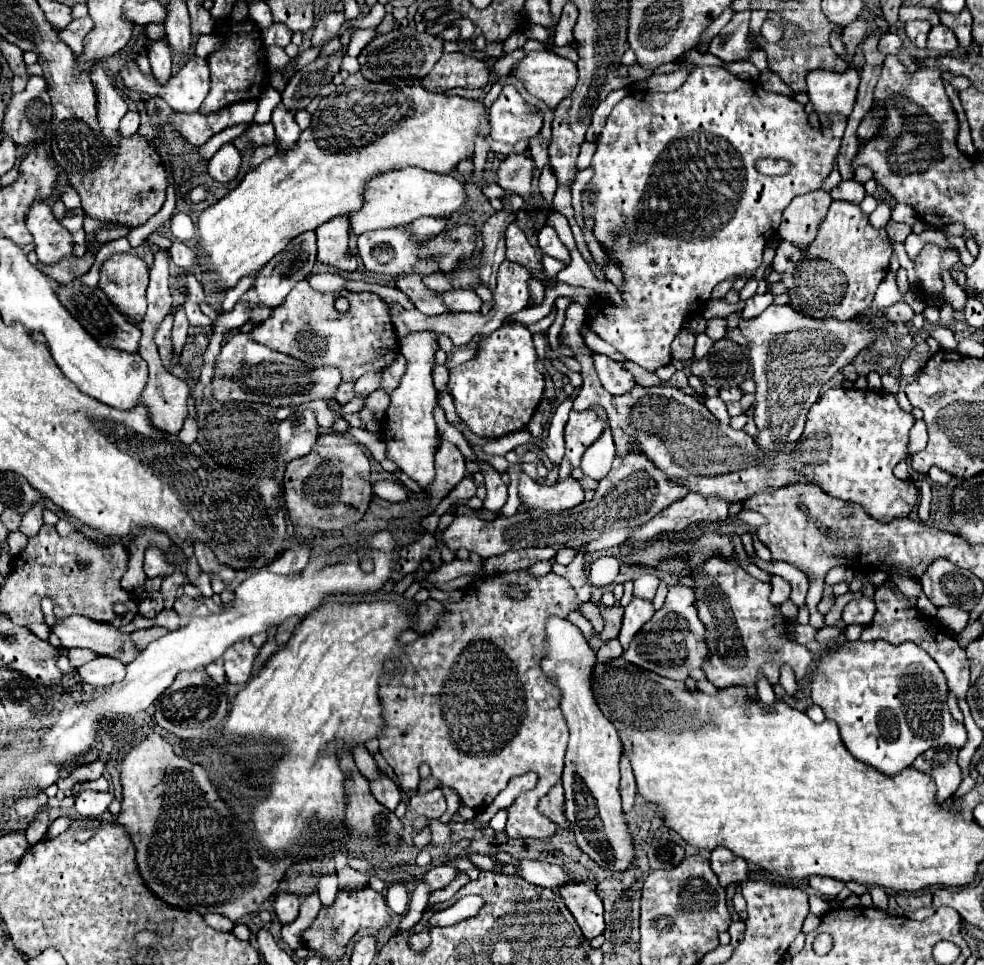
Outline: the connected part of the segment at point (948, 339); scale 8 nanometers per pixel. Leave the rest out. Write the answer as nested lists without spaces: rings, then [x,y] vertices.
[[[929,321],[925,322],[923,330],[931,337],[936,338],[936,340],[942,344],[942,348],[958,352],[958,342],[956,342],[956,338],[954,338],[952,330],[948,330],[948,328],[942,328],[942,326],[936,326]]]

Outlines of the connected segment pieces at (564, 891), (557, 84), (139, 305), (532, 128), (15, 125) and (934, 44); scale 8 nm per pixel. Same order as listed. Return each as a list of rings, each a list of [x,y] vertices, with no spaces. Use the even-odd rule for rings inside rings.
[[[568,882],[558,890],[558,894],[576,918],[586,940],[592,940],[604,932],[602,900],[590,886],[582,882]]]
[[[548,50],[526,54],[516,70],[516,78],[526,84],[526,90],[556,108],[568,98],[578,82],[578,68],[568,58],[556,56]]]
[[[132,254],[110,256],[102,270],[98,286],[106,292],[110,302],[120,314],[134,318],[136,322],[146,314],[146,288],[148,266]]]
[[[506,84],[498,100],[490,108],[490,138],[516,144],[520,140],[532,138],[542,128],[542,114],[532,112],[532,106],[520,96],[520,92]]]
[[[32,76],[24,92],[14,94],[10,100],[4,114],[4,132],[10,134],[18,146],[40,142],[50,118],[52,106],[46,80],[42,76]]]
[[[942,24],[932,26],[930,34],[928,34],[928,50],[934,52],[952,52],[954,48],[958,48],[958,40],[954,36],[954,32]]]

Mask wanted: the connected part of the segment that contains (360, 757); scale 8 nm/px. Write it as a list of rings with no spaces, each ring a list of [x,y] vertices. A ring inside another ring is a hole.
[[[357,745],[353,748],[353,757],[357,768],[370,782],[378,780],[378,765],[365,745]]]

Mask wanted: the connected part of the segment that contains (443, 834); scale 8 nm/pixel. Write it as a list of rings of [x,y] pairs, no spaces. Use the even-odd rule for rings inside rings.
[[[436,820],[436,822],[430,822],[430,828],[432,828],[432,846],[440,846],[448,842],[448,836],[450,836],[448,824],[442,824]]]

